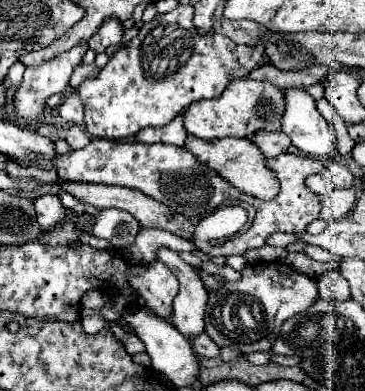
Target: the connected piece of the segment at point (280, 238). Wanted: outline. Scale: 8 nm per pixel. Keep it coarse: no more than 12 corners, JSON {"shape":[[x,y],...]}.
{"shape":[[274,232],[270,240],[270,246],[288,246],[296,242],[298,238],[294,234]]}

